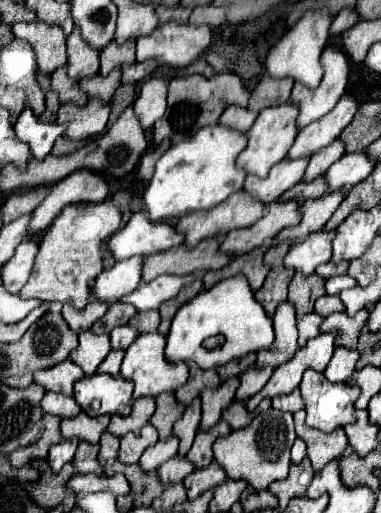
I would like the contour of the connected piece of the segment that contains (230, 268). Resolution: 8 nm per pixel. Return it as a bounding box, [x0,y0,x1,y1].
[203,248,267,292]

